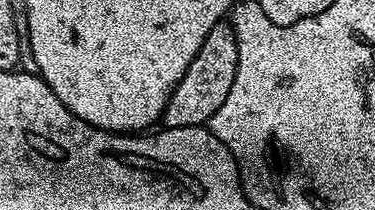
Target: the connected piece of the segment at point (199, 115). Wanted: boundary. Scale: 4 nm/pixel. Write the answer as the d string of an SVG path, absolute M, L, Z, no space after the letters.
M229 22L218 23L208 37L204 37L204 45L200 45L200 53L192 57L192 65L180 77L180 81L170 94L170 100L162 111L161 122L166 127L201 127L209 124L210 119L224 105L224 97L228 97L228 89L232 89L232 81L236 81L236 37Z

